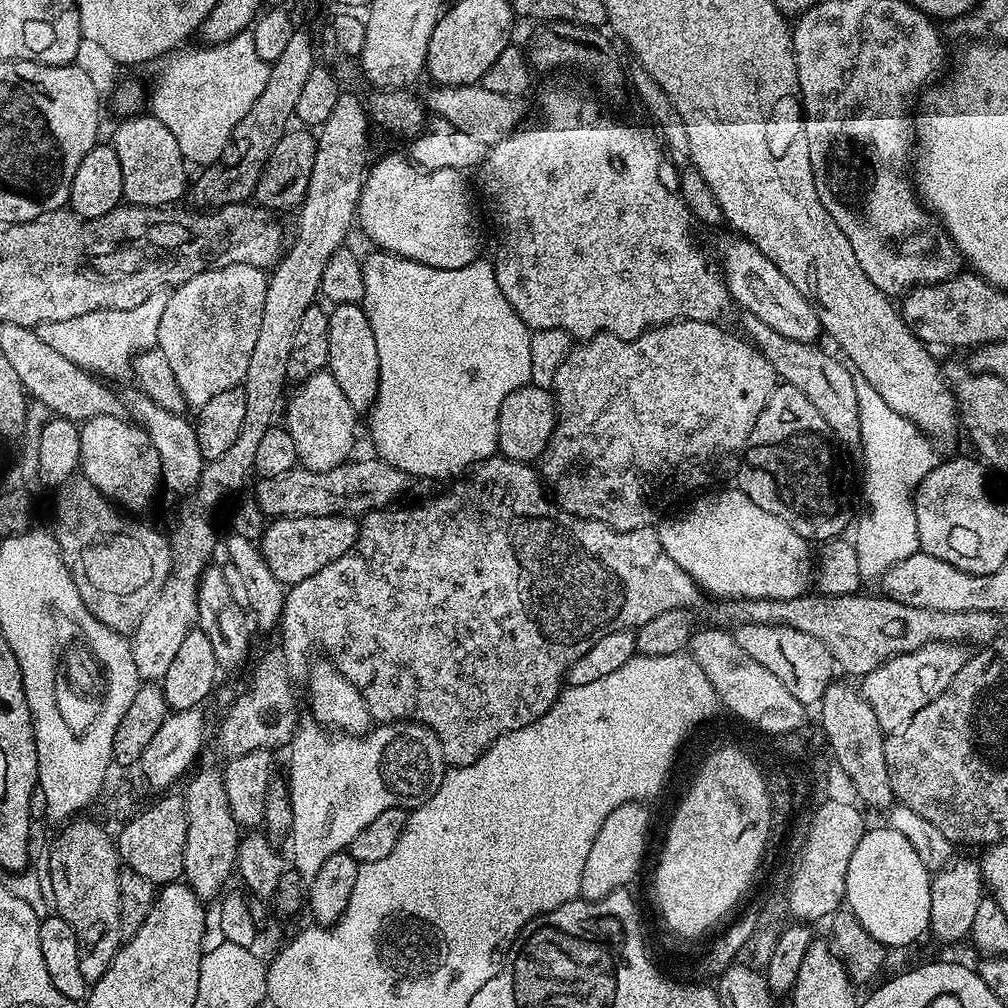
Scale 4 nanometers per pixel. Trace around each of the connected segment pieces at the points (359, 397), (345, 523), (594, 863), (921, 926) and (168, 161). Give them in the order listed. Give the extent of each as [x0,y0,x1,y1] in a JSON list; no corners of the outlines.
[[327,304,380,414],[258,516,360,586],[580,803,648,900],[846,827,929,946],[110,114,190,208]]

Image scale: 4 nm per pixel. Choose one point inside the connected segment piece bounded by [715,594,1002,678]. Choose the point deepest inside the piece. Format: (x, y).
(861, 632)

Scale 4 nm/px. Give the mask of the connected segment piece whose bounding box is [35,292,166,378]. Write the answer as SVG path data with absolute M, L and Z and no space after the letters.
M159 292L147 296L138 306L127 310L99 308L66 318L65 321L40 323L36 325L35 331L45 344L87 372L101 374L103 377L127 377L131 373L134 357L156 345L165 299L165 295Z

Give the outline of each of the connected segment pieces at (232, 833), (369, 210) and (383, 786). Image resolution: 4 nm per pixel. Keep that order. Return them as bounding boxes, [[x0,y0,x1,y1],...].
[[182,764,242,902],[358,156,481,268],[286,720,446,882]]

